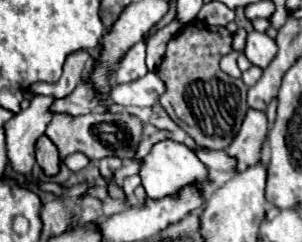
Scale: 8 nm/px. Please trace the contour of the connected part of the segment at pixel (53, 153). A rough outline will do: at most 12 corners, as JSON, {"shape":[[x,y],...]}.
{"shape":[[46,134],[36,140],[36,160],[48,176],[60,166],[56,146]]}

